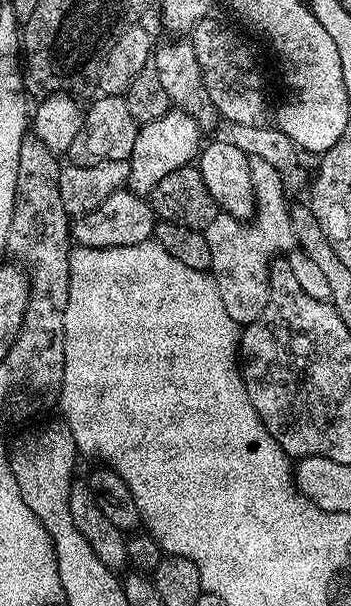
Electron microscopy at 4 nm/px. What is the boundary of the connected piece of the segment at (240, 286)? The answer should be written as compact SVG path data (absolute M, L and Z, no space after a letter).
M250 157L249 166L253 198L257 204L251 223L242 223L231 215L218 212L217 217L211 219L211 223L203 231L207 247L211 247L211 276L217 280L223 307L227 307L227 315L231 315L231 319L241 327L263 315L263 307L267 307L269 294L269 267L278 255L288 254L295 245L289 215L291 201L285 198L282 170L257 157Z

